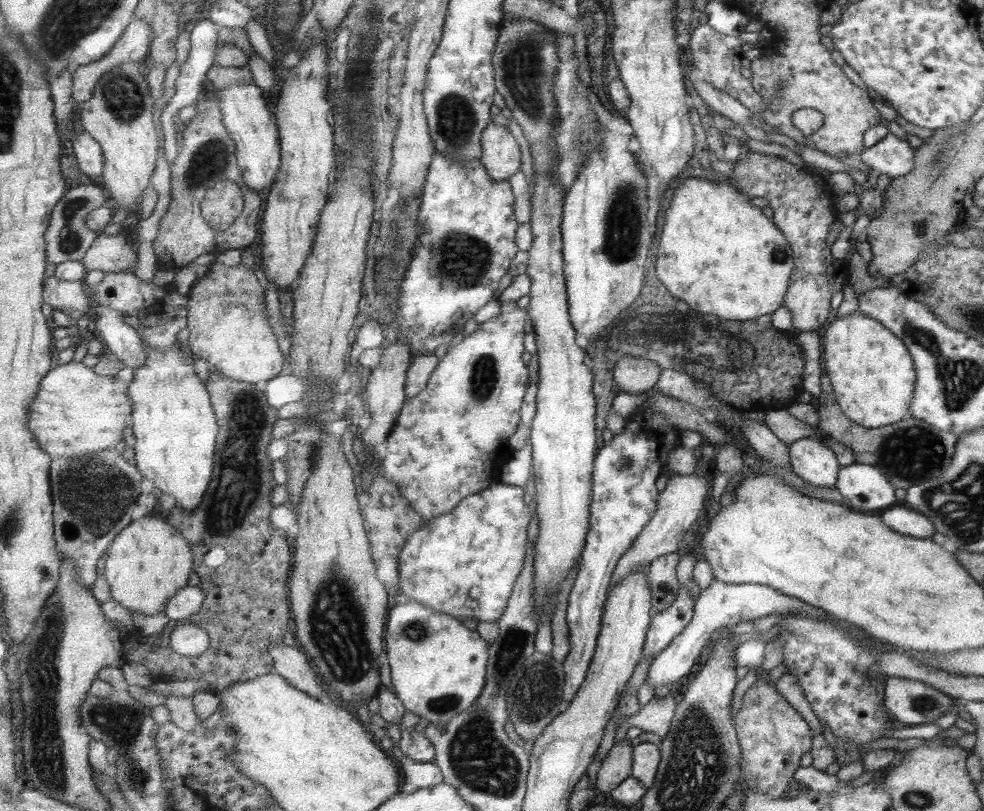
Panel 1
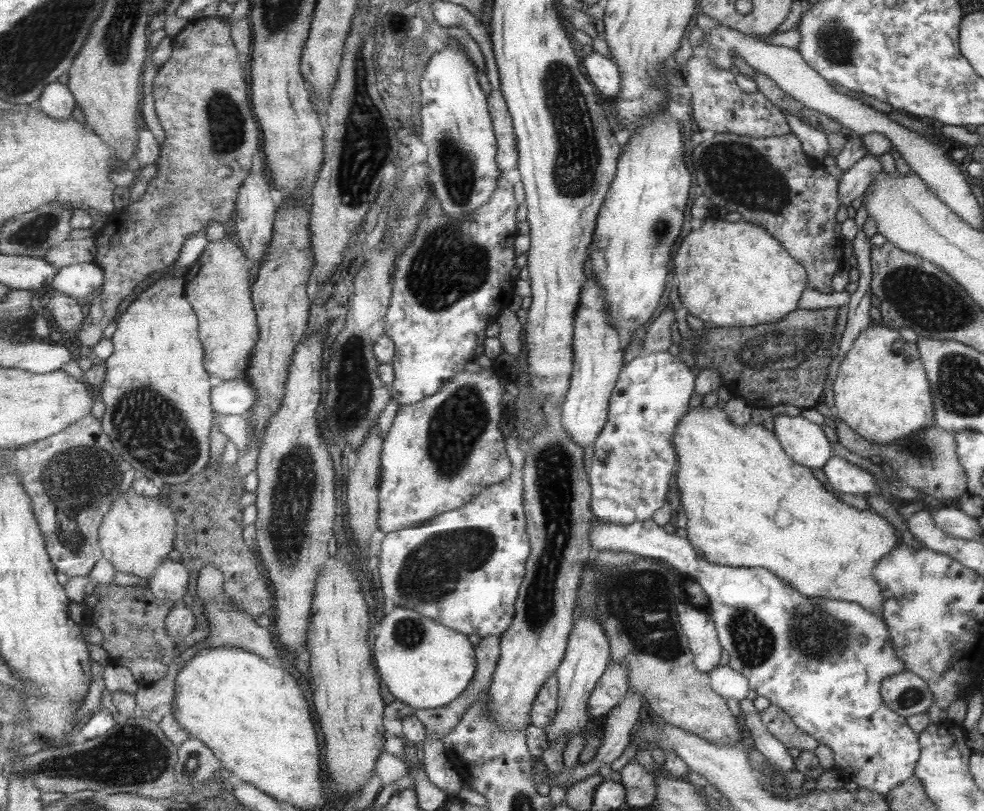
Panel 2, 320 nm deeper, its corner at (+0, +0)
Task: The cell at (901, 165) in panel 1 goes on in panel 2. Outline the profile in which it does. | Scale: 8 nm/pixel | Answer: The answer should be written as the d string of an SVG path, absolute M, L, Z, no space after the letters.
M868 154L839 176L839 195L841 204L845 208L850 206L852 200L862 196L875 174L879 176L879 172L883 172L877 157L877 155Z

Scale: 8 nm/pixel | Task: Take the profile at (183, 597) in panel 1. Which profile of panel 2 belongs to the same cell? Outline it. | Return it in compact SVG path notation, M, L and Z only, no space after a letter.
M165 557L147 585L157 599L174 601L178 605L187 596L190 576L189 570L181 560L176 562L173 558Z

